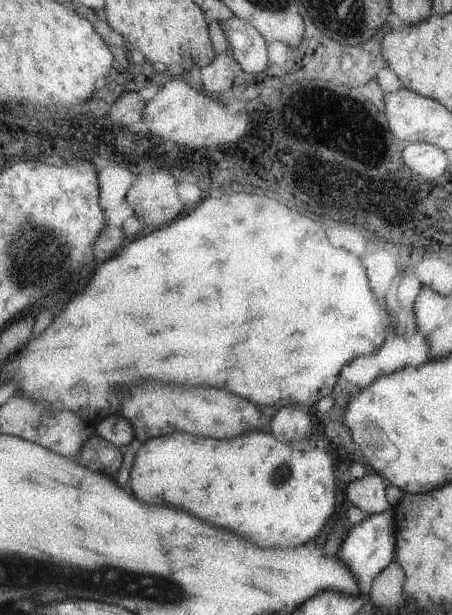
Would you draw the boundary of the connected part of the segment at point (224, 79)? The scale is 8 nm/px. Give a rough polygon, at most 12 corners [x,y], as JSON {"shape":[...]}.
{"shape":[[221,53],[200,69],[209,93],[227,91],[238,65]]}

